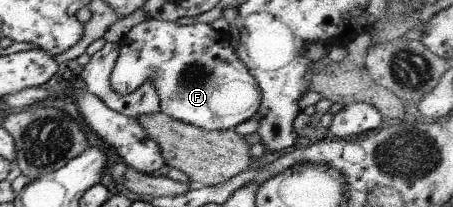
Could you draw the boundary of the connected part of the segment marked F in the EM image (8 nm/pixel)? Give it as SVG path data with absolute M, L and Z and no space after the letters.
M147 17L120 39L119 52L109 75L110 87L116 95L123 96L134 91L143 81L150 80L159 99L159 111L168 117L206 131L233 128L256 116L261 97L256 80L238 59L228 40L227 33L218 32L208 24L179 25Z

